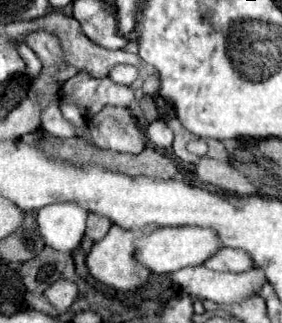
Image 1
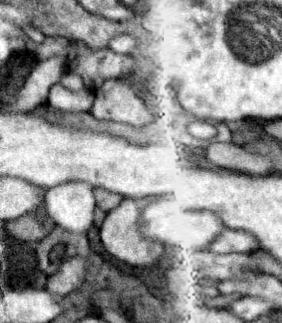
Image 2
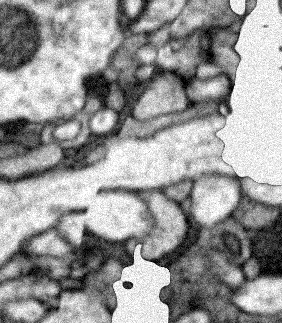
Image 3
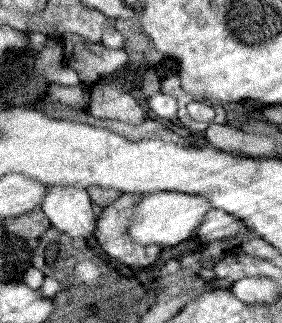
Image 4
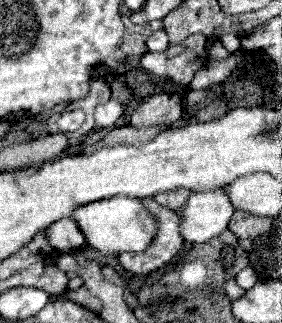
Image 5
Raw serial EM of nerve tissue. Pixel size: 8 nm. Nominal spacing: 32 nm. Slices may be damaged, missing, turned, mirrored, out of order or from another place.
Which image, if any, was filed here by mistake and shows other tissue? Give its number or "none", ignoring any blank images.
none

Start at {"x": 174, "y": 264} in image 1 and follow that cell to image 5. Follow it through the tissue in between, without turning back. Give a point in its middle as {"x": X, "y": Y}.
{"x": 118, "y": 224}

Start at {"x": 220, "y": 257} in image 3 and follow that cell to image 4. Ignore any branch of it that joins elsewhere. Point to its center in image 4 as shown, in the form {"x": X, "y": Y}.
{"x": 49, "y": 288}

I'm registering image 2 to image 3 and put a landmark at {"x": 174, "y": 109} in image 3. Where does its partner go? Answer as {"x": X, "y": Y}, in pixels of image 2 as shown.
{"x": 106, "y": 117}

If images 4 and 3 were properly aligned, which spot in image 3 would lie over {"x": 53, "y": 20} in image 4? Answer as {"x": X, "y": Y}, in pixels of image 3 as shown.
{"x": 219, "y": 11}

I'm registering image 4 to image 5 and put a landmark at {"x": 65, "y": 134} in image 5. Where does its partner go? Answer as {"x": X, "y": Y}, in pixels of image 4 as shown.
{"x": 207, "y": 125}

